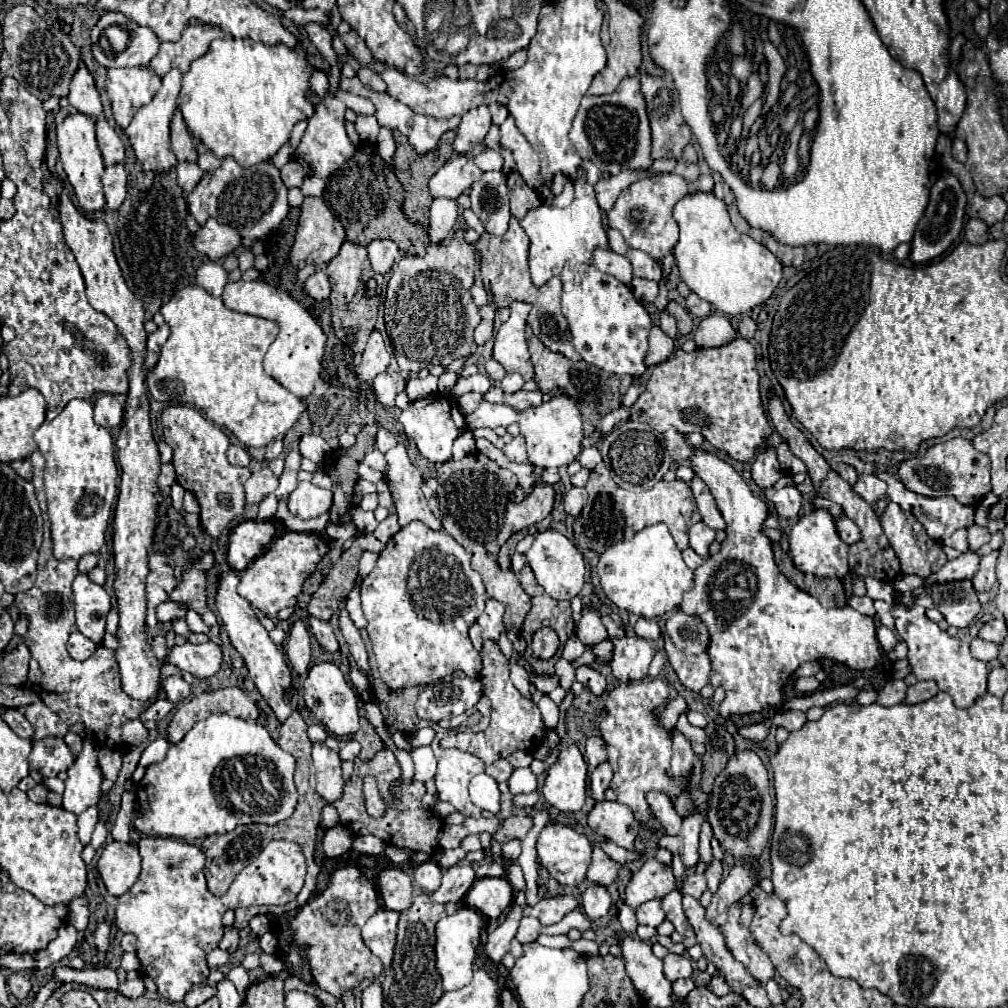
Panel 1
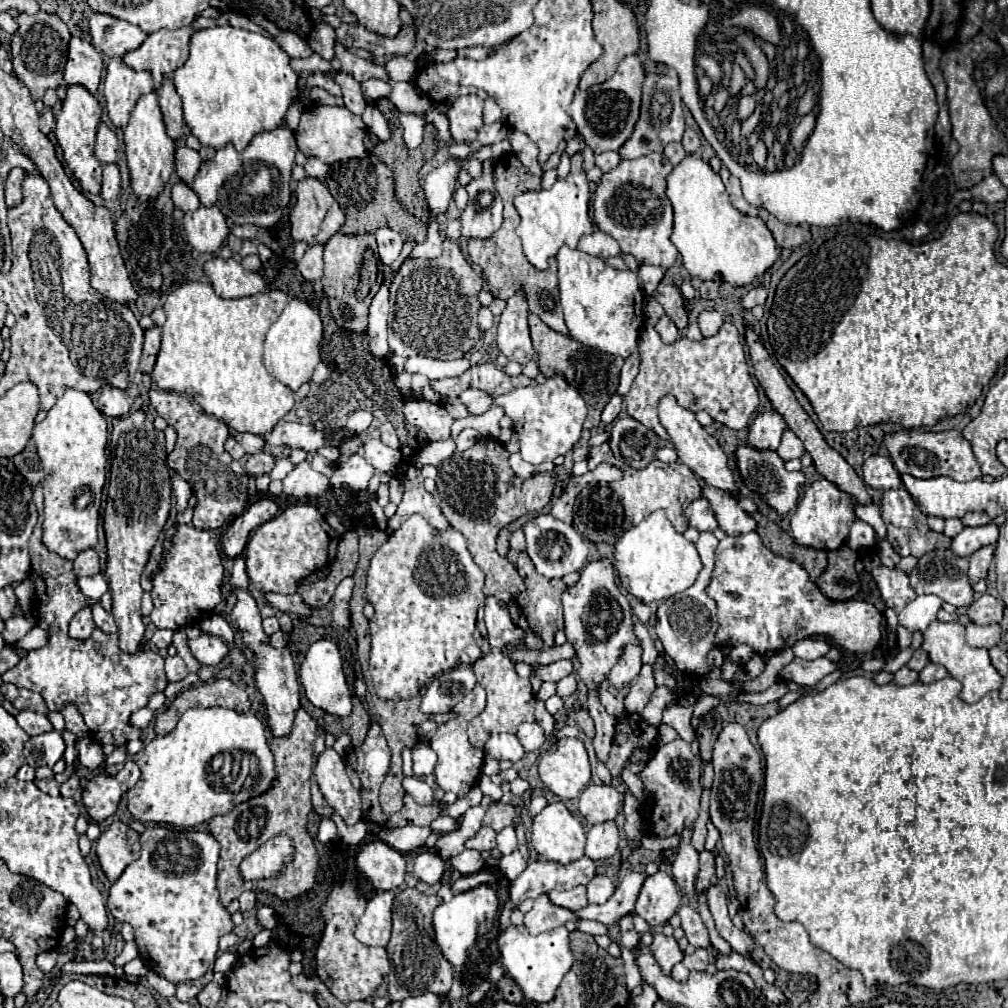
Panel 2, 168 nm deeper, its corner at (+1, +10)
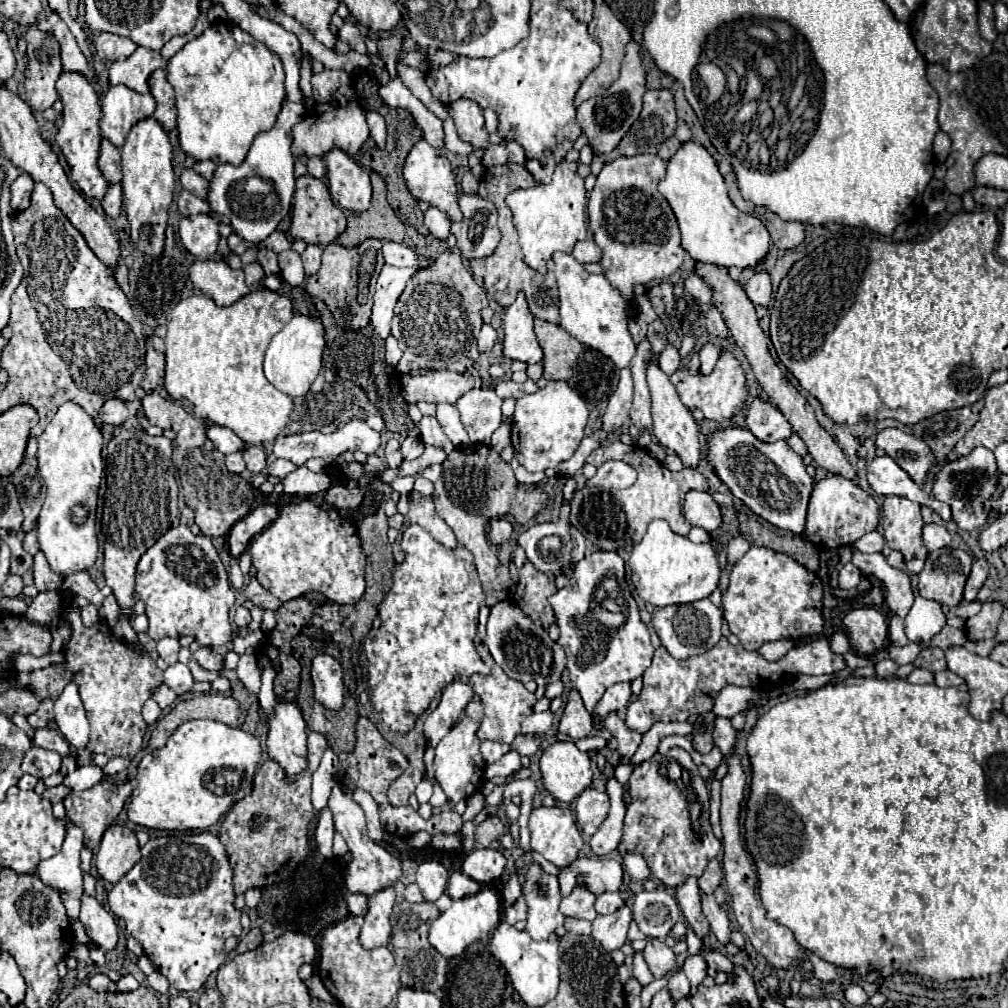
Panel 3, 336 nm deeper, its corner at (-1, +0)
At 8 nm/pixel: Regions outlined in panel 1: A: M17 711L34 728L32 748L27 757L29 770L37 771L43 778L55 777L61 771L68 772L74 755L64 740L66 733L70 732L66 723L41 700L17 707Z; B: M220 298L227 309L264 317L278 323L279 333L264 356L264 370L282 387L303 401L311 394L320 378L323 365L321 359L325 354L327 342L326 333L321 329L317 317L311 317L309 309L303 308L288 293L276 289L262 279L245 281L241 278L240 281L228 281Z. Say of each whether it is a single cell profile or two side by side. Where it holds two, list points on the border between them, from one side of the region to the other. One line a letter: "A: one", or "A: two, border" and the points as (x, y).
A: two, border (63, 738), (50, 735), (38, 738), (32, 742)
B: one

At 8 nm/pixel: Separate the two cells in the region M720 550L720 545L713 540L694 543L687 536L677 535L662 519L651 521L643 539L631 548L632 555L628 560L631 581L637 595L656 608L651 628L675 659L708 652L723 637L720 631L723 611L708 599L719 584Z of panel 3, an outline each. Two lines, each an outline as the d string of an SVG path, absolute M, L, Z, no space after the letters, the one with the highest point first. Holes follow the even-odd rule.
M665 520L651 521L643 539L631 548L632 555L628 560L632 571L631 581L637 595L656 609L707 599L716 591L719 584L720 550L720 545L713 540L707 543L694 543L687 536L674 533Z
M702 599L693 603L668 605L657 608L653 613L651 628L658 634L660 642L675 659L687 659L712 649L722 638L721 627L723 611L710 599Z

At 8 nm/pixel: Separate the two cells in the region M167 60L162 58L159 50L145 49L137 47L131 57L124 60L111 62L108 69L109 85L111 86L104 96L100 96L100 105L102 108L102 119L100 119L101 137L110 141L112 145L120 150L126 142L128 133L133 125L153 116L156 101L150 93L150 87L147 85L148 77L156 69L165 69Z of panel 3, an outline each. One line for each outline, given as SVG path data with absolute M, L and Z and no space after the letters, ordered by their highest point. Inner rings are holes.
M137 47L131 57L111 62L108 69L109 85L126 85L137 93L148 93L148 77L156 69L165 69L167 60L162 58L159 50Z
M126 85L111 86L100 96L101 137L120 150L133 125L153 116L156 101L151 93L137 93Z

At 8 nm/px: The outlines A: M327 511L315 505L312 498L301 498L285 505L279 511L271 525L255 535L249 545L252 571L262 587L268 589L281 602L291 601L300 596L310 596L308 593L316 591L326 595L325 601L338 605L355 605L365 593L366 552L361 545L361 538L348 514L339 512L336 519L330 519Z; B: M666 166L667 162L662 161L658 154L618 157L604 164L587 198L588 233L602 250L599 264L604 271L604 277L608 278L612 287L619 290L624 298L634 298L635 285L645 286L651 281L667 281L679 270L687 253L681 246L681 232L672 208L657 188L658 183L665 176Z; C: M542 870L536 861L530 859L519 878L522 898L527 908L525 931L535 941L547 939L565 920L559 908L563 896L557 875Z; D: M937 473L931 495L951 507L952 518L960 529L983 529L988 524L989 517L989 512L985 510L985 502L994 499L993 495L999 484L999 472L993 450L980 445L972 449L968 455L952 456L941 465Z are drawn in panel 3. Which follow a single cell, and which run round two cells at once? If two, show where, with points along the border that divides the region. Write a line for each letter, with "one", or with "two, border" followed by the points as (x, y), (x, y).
A: one
B: one
C: one
D: one

